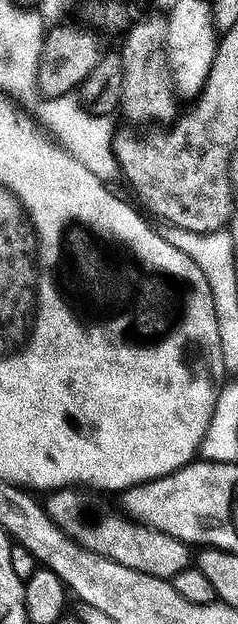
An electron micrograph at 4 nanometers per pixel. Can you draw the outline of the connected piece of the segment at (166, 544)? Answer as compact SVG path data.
M73 487L53 492L49 497L52 498L46 501L46 510L50 520L86 551L96 553L114 563L122 563L122 567L130 567L130 571L142 571L163 581L171 581L193 564L194 553L189 546L170 535L162 535L150 527L132 521L115 508L106 510L96 521L95 492L81 491Z

